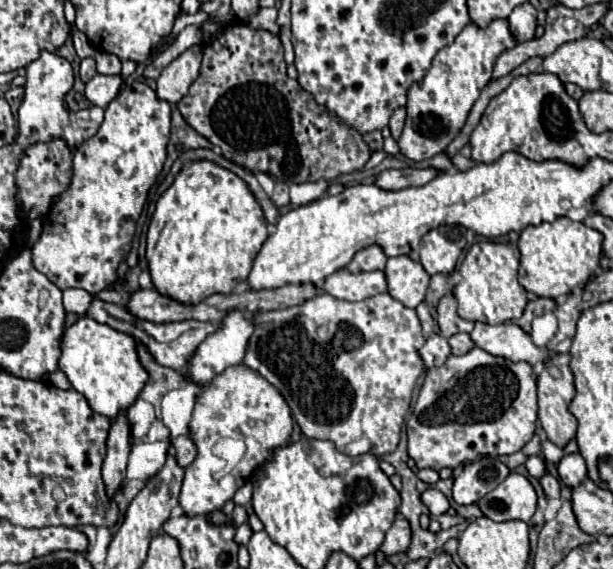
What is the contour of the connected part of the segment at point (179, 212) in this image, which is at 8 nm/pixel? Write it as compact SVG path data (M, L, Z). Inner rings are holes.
M196 160L190 164L190 168L178 172L170 188L156 202L146 246L152 282L160 294L178 298L178 302L202 302L202 298L218 292L230 294L244 278L248 278L252 262L266 238L266 218L248 184L216 162Z

